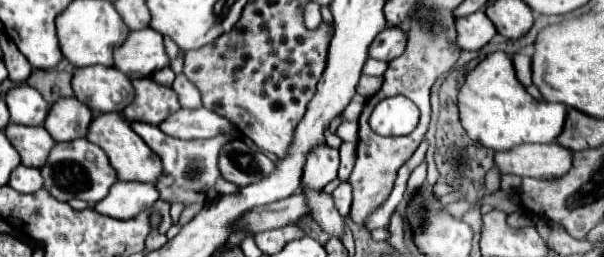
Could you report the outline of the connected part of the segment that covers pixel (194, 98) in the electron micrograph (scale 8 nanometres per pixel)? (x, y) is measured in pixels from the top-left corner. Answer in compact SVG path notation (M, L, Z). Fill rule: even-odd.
M184 74L176 76L176 80L174 80L174 84L172 84L172 90L176 90L182 108L196 108L196 106L202 106L198 88L196 88Z

